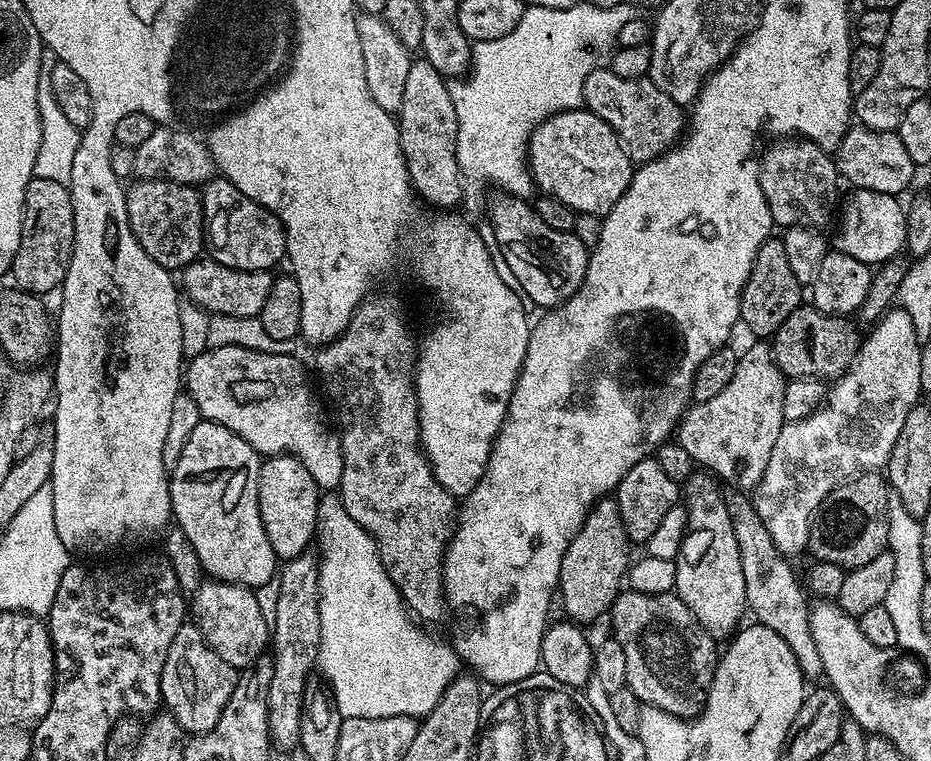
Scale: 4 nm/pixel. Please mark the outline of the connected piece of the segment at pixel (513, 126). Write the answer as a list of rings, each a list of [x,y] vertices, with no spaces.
[[[581,2],[573,8],[525,7],[518,26],[506,38],[477,40],[472,44],[472,63],[466,78],[449,83],[454,114],[458,114],[456,153],[458,166],[465,177],[480,184],[497,184],[517,200],[531,201],[537,195],[536,183],[528,169],[528,143],[534,130],[554,114],[569,112],[584,102],[584,83],[590,73],[611,57],[620,39],[622,26],[634,19],[628,2],[600,8],[595,2]]]

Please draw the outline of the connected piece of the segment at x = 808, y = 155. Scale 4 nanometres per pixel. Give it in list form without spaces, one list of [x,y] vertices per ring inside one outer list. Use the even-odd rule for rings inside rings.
[[[780,138],[764,160],[759,161],[758,175],[762,194],[770,206],[773,225],[781,229],[814,228],[823,229],[832,207],[836,202],[836,161],[829,153],[824,152],[812,140],[803,138]]]

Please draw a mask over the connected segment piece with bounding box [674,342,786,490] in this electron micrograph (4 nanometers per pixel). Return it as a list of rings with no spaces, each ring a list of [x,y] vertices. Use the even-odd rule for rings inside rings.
[[[764,342],[752,343],[756,344],[739,353],[734,378],[730,378],[730,383],[720,393],[714,394],[714,398],[701,404],[693,403],[680,417],[674,433],[682,450],[690,454],[693,465],[711,472],[733,489],[739,490],[754,490],[762,482],[762,474],[766,474],[766,466],[770,462],[770,450],[774,450],[774,442],[778,442],[778,434],[786,423],[782,414],[782,394],[786,377],[778,370],[771,347]]]

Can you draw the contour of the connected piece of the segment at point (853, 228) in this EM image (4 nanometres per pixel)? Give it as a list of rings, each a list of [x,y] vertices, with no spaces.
[[[855,189],[846,204],[841,205],[840,227],[832,244],[835,251],[849,254],[869,266],[879,266],[893,256],[899,255],[906,245],[906,213],[903,203],[892,195],[880,191]]]

